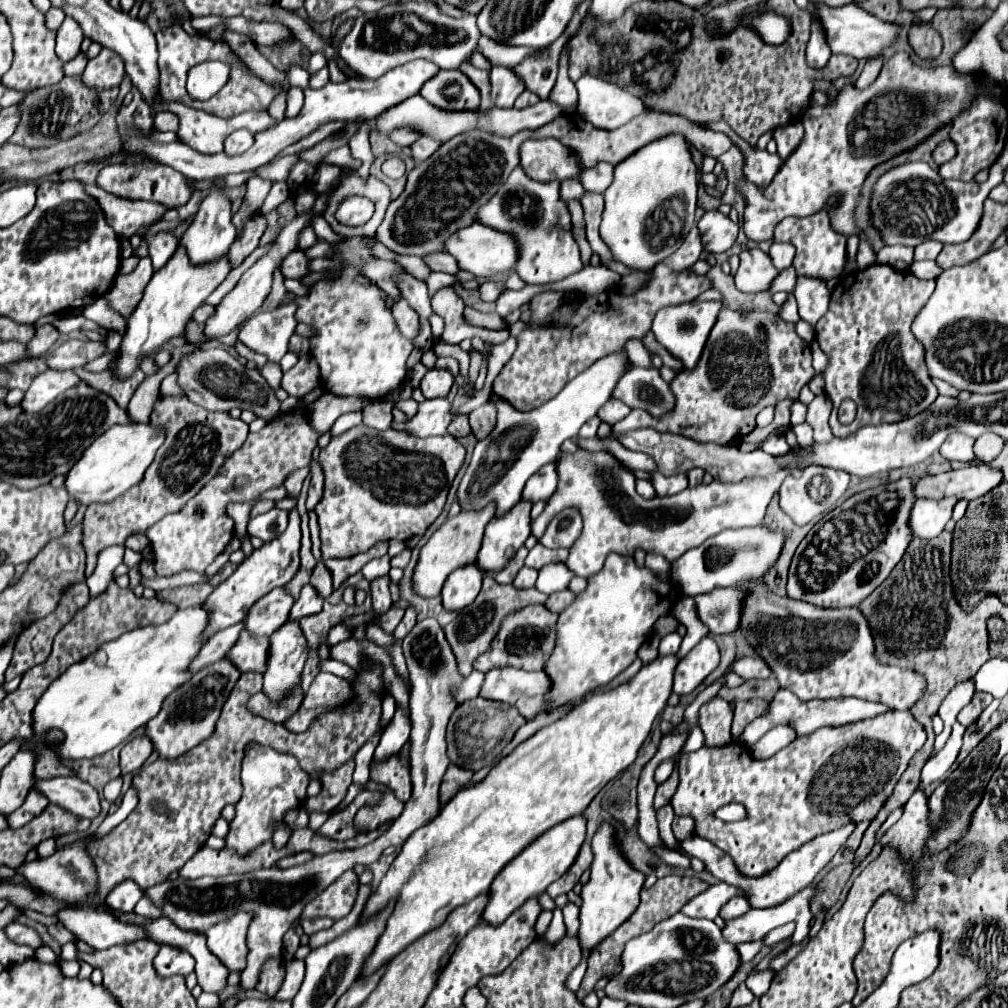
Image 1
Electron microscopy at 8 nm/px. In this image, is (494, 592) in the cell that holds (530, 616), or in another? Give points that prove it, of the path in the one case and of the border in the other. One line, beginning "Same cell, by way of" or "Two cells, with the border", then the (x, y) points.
Two cells, with the border (494, 640), (503, 621), (508, 616), (511, 616), (511, 613), (515, 613), (515, 611), (524, 609), (529, 605), (545, 604)

